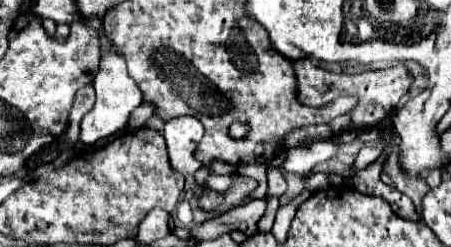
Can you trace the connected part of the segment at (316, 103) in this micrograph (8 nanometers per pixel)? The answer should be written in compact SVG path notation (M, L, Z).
M305 59L305 61L293 61L293 71L297 77L297 97L305 107L325 107L331 101L335 101L337 97L355 97L357 105L349 113L335 117L329 123L305 125L305 127L299 127L299 129L287 133L281 141L285 149L295 147L305 137L329 139L333 133L339 133L343 129L367 129L367 127L377 127L377 125L381 127L381 123L395 113L399 99L409 91L409 83L411 83L407 77L407 69L403 65L397 65L393 69L367 71L367 73L359 73L359 75L335 75L335 73L319 69L317 65L311 63L311 59Z

